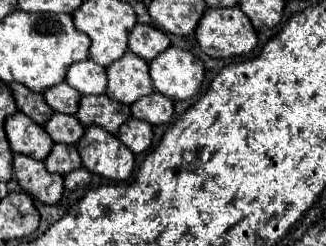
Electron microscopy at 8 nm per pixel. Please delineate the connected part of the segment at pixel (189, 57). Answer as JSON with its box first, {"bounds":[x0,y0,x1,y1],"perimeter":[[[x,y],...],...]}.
{"bounds":[148,46,204,100],"perimeter":[[[178,46],[160,52],[148,66],[154,90],[170,100],[192,98],[204,80],[202,62],[192,52]]]}

